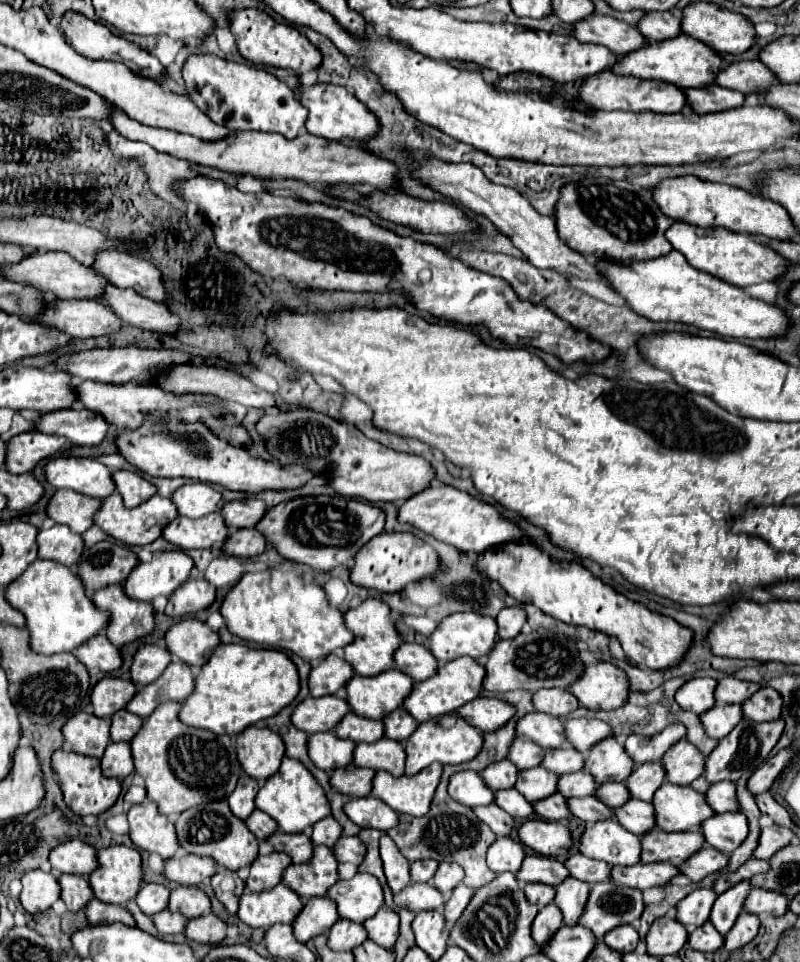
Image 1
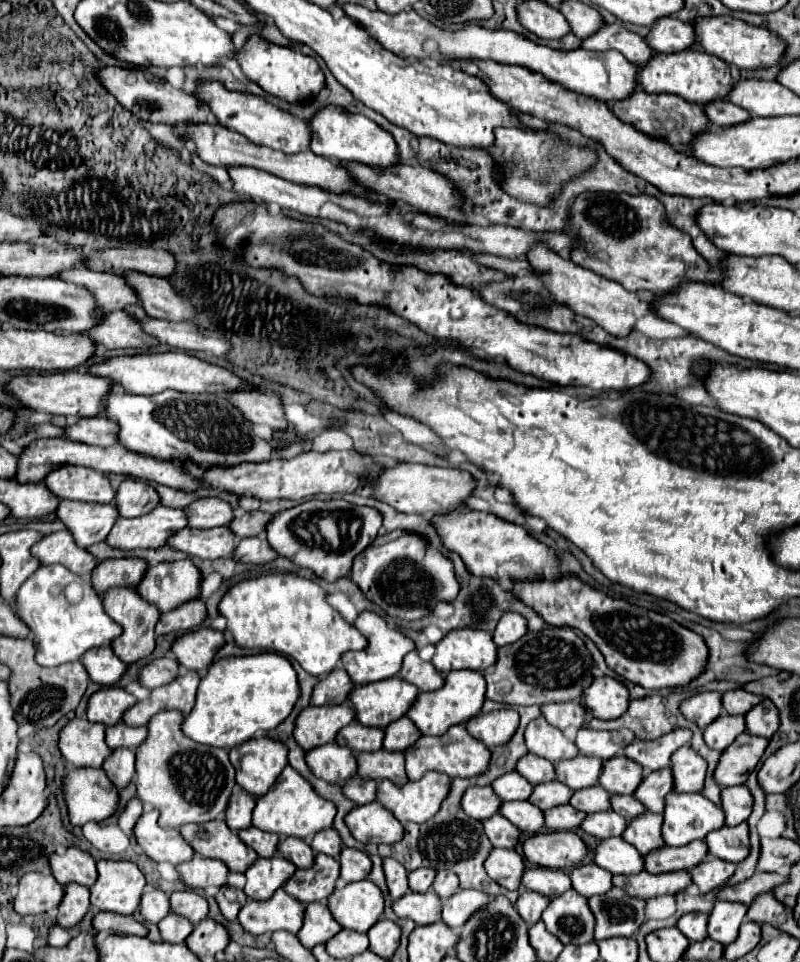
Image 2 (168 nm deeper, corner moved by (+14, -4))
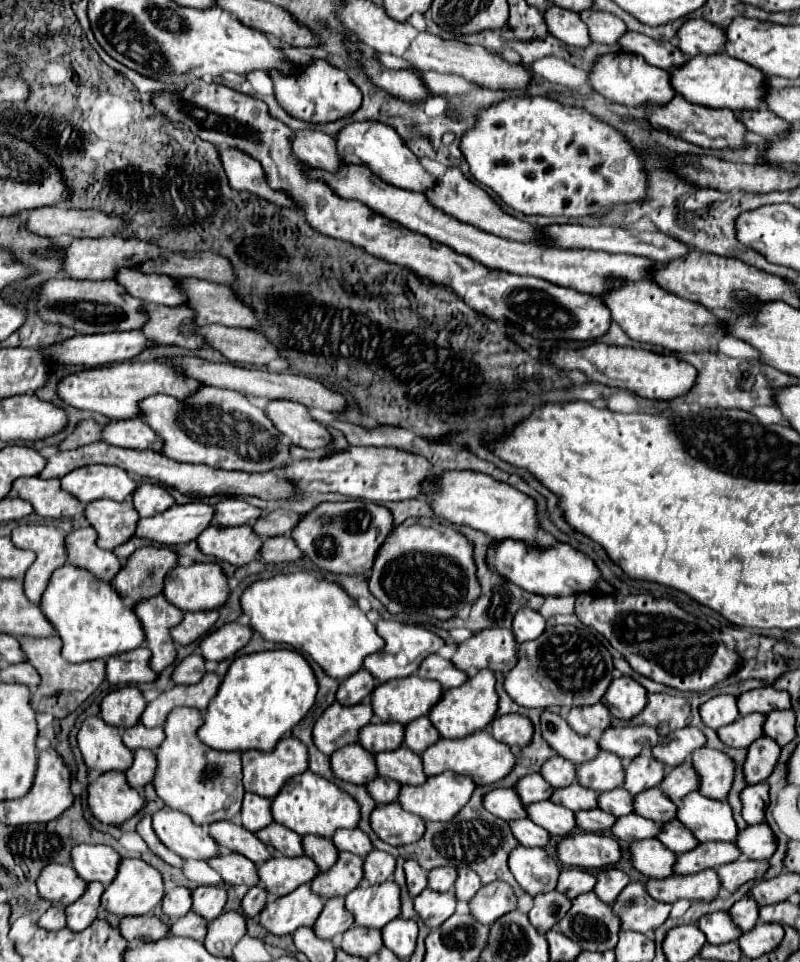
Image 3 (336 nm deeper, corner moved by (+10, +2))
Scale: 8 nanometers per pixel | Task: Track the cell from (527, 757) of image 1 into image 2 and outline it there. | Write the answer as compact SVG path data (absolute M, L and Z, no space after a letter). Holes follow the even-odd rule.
M532 753L524 755L518 765L516 765L516 771L526 777L532 785L538 785L538 783L546 783L546 781L554 781L556 775L554 775L554 765L548 761L548 759L542 759L542 757L536 757Z

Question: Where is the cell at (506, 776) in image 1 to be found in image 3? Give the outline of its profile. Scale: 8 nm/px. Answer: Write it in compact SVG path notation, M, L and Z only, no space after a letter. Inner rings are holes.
M530 773L530 775L524 775L522 779L518 779L514 791L518 793L520 801L524 805L528 805L528 803L534 803L534 801L548 799L550 793L552 793L552 787L542 779L540 773Z

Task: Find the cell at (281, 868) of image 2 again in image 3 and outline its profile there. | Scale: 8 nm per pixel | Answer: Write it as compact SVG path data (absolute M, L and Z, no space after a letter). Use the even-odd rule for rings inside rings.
M274 855L258 867L258 877L270 897L282 897L302 883L310 883L318 875L318 867L310 857Z

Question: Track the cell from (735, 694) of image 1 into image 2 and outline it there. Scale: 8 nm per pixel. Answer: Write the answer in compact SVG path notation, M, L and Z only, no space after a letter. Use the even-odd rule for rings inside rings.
M736 689L736 691L728 691L722 697L724 703L724 711L728 715L746 715L752 707L756 707L758 703L762 703L766 697L762 695L752 695L744 689Z

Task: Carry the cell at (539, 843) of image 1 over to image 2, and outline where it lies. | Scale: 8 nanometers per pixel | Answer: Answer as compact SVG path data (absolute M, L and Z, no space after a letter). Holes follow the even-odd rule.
M554 831L528 837L524 855L530 863L546 869L572 869L586 859L588 847L574 831Z

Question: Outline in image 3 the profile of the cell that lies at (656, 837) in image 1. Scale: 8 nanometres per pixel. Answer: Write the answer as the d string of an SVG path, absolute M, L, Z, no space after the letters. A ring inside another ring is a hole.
M706 841L700 843L698 847L676 855L676 863L674 863L674 873L680 875L690 875L690 873L698 873L702 869L716 869L724 863L736 861L740 857L738 847L734 843L724 843L724 841Z

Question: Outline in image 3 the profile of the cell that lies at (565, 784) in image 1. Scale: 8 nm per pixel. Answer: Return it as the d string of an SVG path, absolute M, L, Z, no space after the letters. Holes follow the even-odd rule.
M622 787L612 789L612 791L602 791L598 795L598 807L616 817L632 813L632 795Z

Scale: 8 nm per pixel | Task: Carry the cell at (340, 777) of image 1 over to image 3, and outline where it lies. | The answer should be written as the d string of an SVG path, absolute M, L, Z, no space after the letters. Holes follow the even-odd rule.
M376 777L376 779L372 779L370 783L366 783L368 795L370 795L378 805L396 801L398 789L400 789L398 781L390 781L390 779L384 779L384 777Z

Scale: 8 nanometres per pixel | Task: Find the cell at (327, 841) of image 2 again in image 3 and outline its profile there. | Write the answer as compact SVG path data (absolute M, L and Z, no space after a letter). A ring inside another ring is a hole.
M338 829L338 833L332 835L332 843L338 851L350 851L360 857L372 851L372 843L366 833L360 829Z

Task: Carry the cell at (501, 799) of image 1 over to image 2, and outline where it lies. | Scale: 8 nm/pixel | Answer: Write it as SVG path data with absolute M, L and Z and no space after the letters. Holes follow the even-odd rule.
M510 801L502 803L500 813L512 821L518 829L522 829L528 835L536 835L544 829L544 811L534 807L528 801Z

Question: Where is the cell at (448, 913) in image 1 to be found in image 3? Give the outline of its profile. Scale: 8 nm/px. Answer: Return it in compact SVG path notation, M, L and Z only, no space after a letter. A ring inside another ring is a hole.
M492 881L478 889L478 893L468 901L468 909L476 921L488 925L502 917L502 913L516 909L516 897L512 903L512 887L504 881Z

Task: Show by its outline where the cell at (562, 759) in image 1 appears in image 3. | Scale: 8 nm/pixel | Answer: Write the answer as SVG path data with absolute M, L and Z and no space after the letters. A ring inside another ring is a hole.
M600 751L592 761L586 761L576 769L576 781L598 793L616 789L624 781L624 763L614 757L614 753Z

